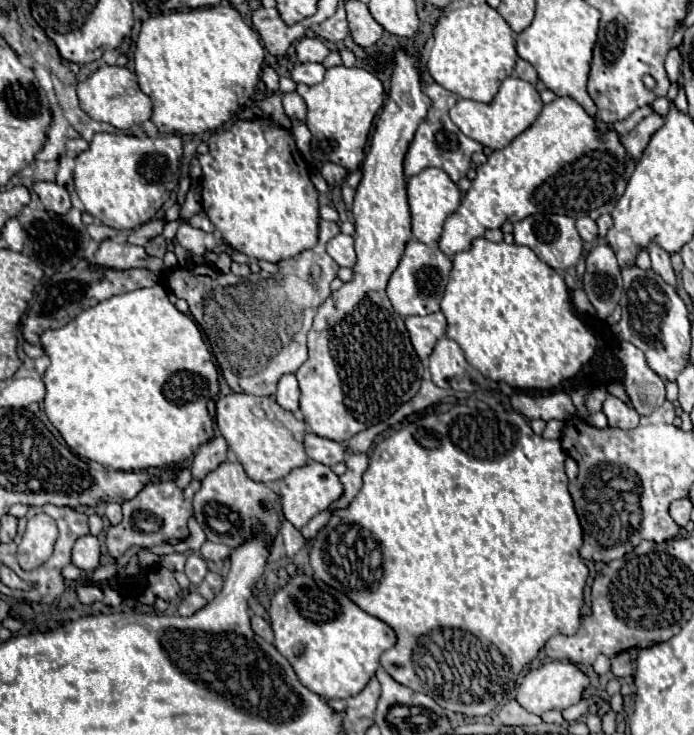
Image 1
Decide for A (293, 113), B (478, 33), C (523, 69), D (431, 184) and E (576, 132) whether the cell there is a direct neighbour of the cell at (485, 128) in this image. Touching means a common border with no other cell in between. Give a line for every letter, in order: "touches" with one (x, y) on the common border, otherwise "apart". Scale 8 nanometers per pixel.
A: apart
B: touches (494, 95)
C: touches (525, 80)
D: apart
E: touches (521, 132)

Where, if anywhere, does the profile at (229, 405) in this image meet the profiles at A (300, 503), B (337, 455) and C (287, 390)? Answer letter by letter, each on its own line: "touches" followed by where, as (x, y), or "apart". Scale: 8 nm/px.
A: touches (292, 470)
B: touches (304, 446)
C: touches (282, 406)

